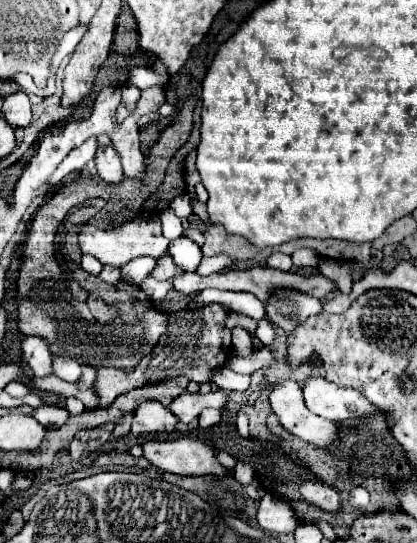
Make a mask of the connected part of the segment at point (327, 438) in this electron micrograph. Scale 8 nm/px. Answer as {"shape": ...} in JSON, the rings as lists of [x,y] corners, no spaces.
{"shape":[[[288,379],[282,383],[282,387],[272,389],[270,403],[280,425],[288,433],[300,437],[314,447],[322,447],[328,451],[336,449],[340,427],[308,411],[302,397],[302,387],[296,381]]]}

